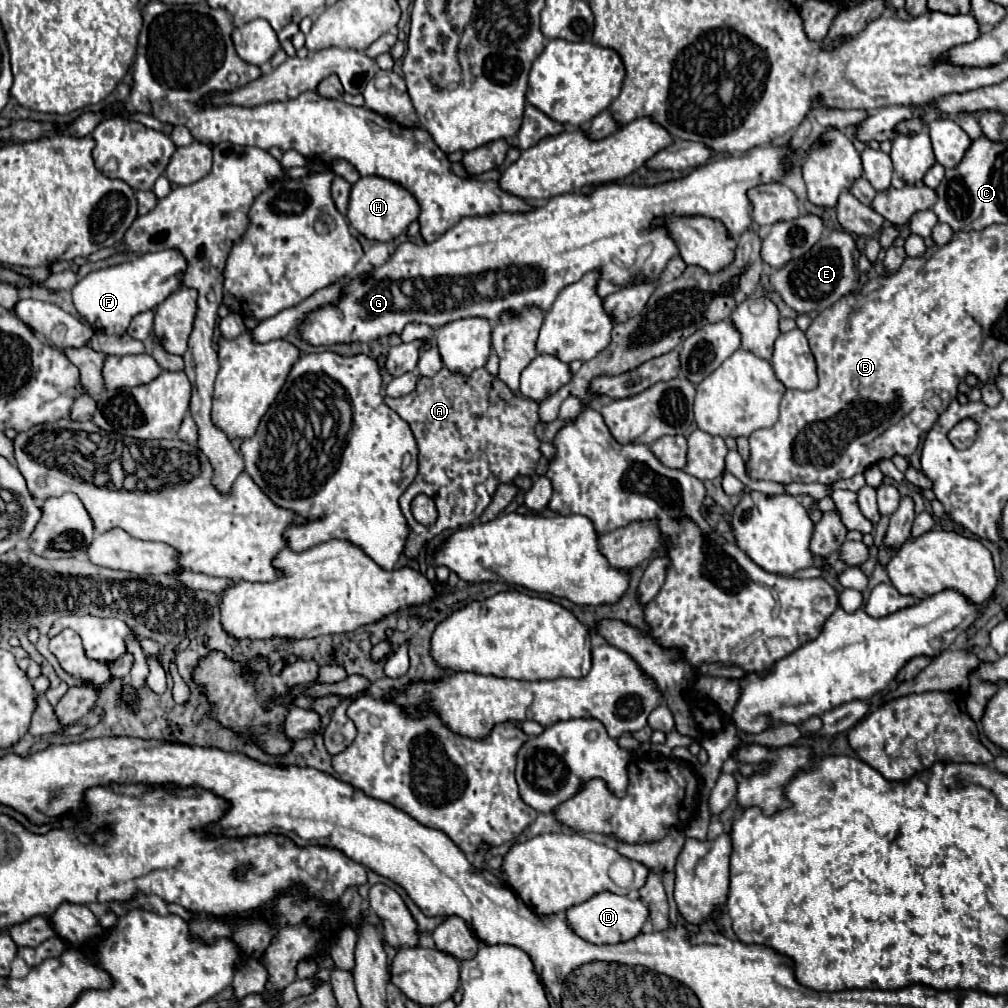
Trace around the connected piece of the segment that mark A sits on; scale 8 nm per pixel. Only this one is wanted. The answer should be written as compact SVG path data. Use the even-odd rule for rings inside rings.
M441 368L433 378L421 378L411 394L403 398L385 396L385 404L411 426L419 446L419 472L399 500L401 512L411 526L403 550L407 560L417 560L423 546L443 530L455 530L479 520L497 486L511 484L519 476L533 476L543 456L535 434L539 404L513 394L485 368L467 378ZM423 482L429 486L423 486ZM419 494L429 496L437 506L439 518L433 526L419 524L411 514L411 502Z

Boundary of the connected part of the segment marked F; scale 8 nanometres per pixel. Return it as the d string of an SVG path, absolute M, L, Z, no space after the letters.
M161 250L153 254L141 254L129 262L109 266L81 278L73 288L73 304L93 330L105 334L125 334L133 316L153 310L167 296L179 290L181 276L187 264L179 250Z

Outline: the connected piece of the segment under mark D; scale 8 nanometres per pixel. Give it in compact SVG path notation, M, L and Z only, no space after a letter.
M599 892L591 900L577 904L567 910L567 922L585 940L593 944L617 944L627 942L641 934L643 926L649 922L649 908L643 900L631 900L629 896L617 896L611 892Z

